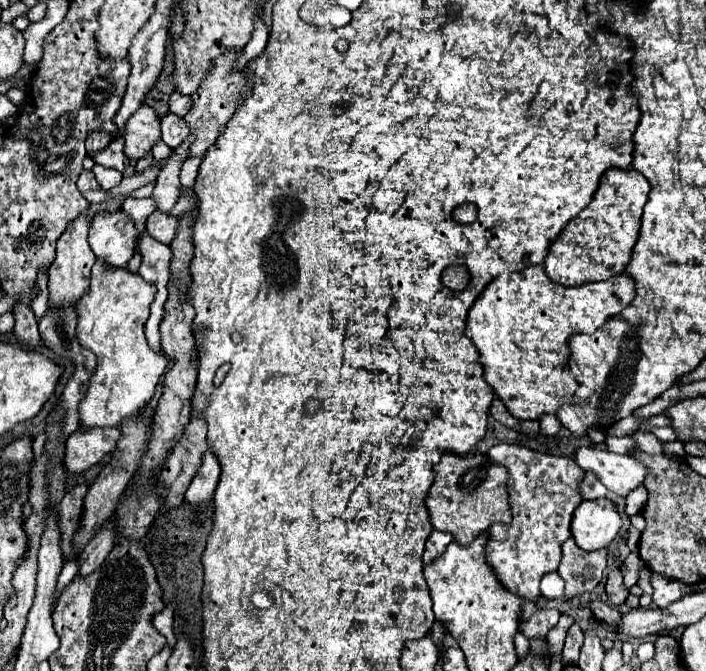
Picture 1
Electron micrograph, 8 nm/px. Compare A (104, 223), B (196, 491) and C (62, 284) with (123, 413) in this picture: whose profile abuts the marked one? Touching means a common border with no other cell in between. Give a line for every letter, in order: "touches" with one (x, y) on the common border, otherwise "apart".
A: touches (107, 267)
B: apart
C: touches (88, 283)

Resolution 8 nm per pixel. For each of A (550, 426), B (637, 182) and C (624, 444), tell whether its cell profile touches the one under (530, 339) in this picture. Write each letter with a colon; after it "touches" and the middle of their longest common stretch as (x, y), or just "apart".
A: touches (546, 413)
B: touches (578, 284)
C: apart

